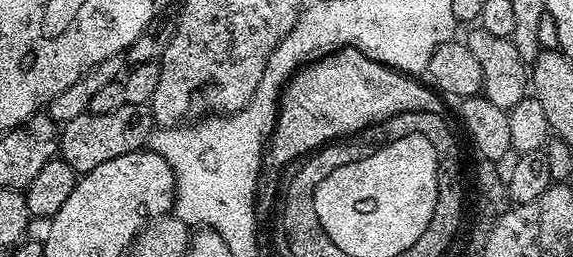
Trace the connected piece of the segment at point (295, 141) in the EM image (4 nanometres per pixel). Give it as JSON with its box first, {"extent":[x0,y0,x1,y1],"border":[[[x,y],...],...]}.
{"extent":[253,48,442,218],"border":[[[339,48],[297,69],[281,93],[281,103],[277,105],[277,124],[267,141],[267,151],[257,182],[257,200],[253,204],[258,217],[265,218],[272,210],[281,168],[287,167],[292,160],[300,156],[308,157],[340,141],[340,136],[364,133],[373,124],[395,114],[442,114],[442,97],[428,83],[420,84],[417,80],[420,79],[416,75],[388,68],[378,60],[364,56],[358,48]]]}

